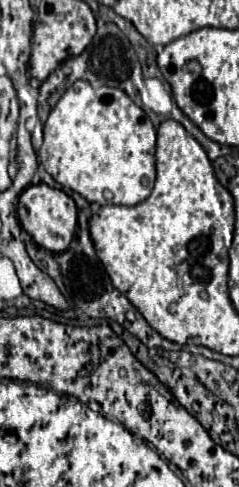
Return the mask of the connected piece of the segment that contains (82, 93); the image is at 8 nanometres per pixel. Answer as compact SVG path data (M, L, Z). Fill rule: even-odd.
M77 80L59 98L43 126L43 144L38 151L39 162L65 188L81 194L89 203L133 206L143 202L155 184L156 128L145 122L145 112L135 106L129 96L111 86L93 88L85 80Z

